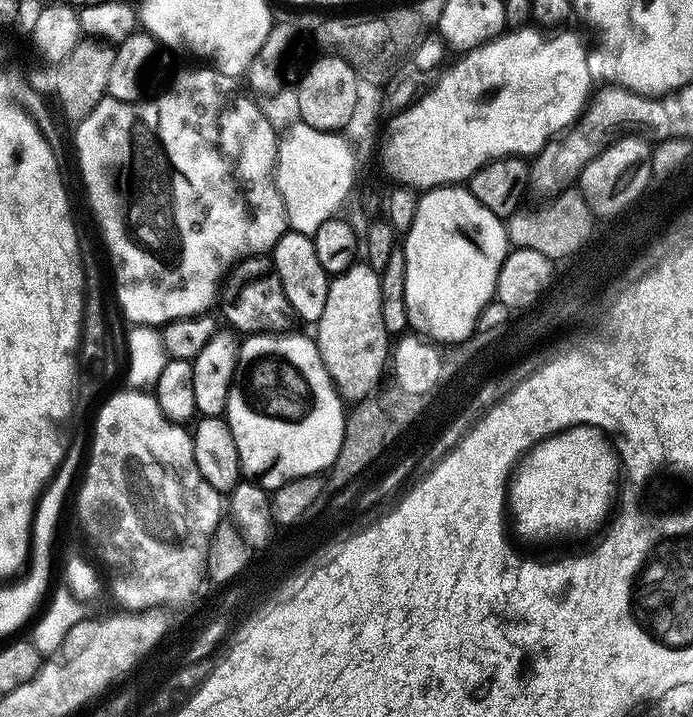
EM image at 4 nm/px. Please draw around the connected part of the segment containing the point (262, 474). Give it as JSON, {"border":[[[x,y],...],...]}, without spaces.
{"border":[[[248,334],[236,349],[236,369],[226,397],[224,416],[236,447],[241,473],[265,490],[275,490],[303,476],[327,473],[342,450],[346,419],[345,401],[336,390],[311,335]]]}

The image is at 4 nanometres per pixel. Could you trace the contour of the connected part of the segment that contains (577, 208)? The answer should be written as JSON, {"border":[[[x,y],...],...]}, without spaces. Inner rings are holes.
{"border":[[[563,190],[545,200],[548,201],[537,208],[521,206],[507,217],[508,243],[512,248],[540,248],[540,251],[552,253],[552,261],[560,262],[563,256],[574,255],[593,235],[593,231],[589,227],[582,194],[577,190]]]}

